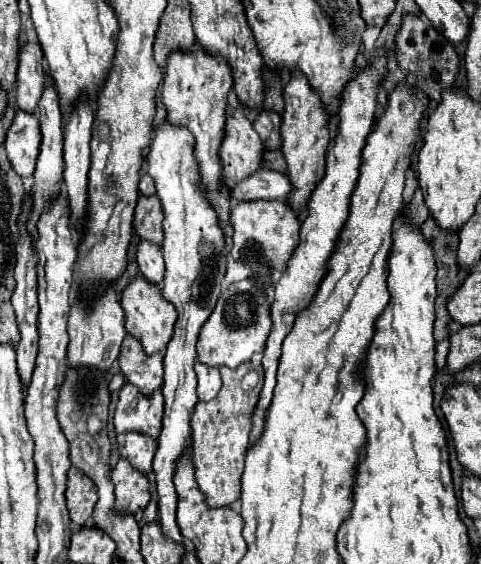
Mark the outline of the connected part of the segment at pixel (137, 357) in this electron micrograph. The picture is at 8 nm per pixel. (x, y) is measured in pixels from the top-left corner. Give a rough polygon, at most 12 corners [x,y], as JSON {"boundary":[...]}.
{"boundary":[[125,337],[119,367],[143,395],[163,387],[163,353]]}

